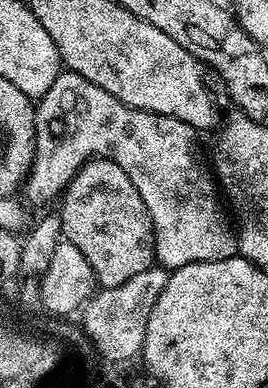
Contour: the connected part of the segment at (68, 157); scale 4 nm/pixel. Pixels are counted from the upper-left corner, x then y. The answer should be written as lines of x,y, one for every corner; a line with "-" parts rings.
65,70
55,84
47,88
45,95
35,102
35,148
29,175
23,183
24,201
34,202
37,206
51,201
53,197
54,201
67,189
83,163
94,156
109,158
119,164
127,176
131,176
131,184
135,184
139,196
143,196
143,204
147,204
153,225
153,252
160,265
172,272
196,262
227,260
238,253
237,236
227,217
215,175
206,159
205,162
201,159
201,146
197,138
199,131
191,124
183,124
183,120
175,120
175,116
131,108
115,100
111,92
103,92
99,84
91,84
91,80
73,70

